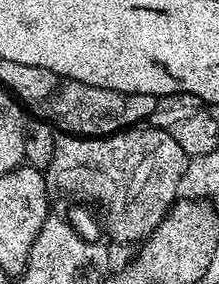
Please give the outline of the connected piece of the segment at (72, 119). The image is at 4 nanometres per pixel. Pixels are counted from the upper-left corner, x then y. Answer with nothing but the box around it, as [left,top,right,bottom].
[44,80,157,136]

